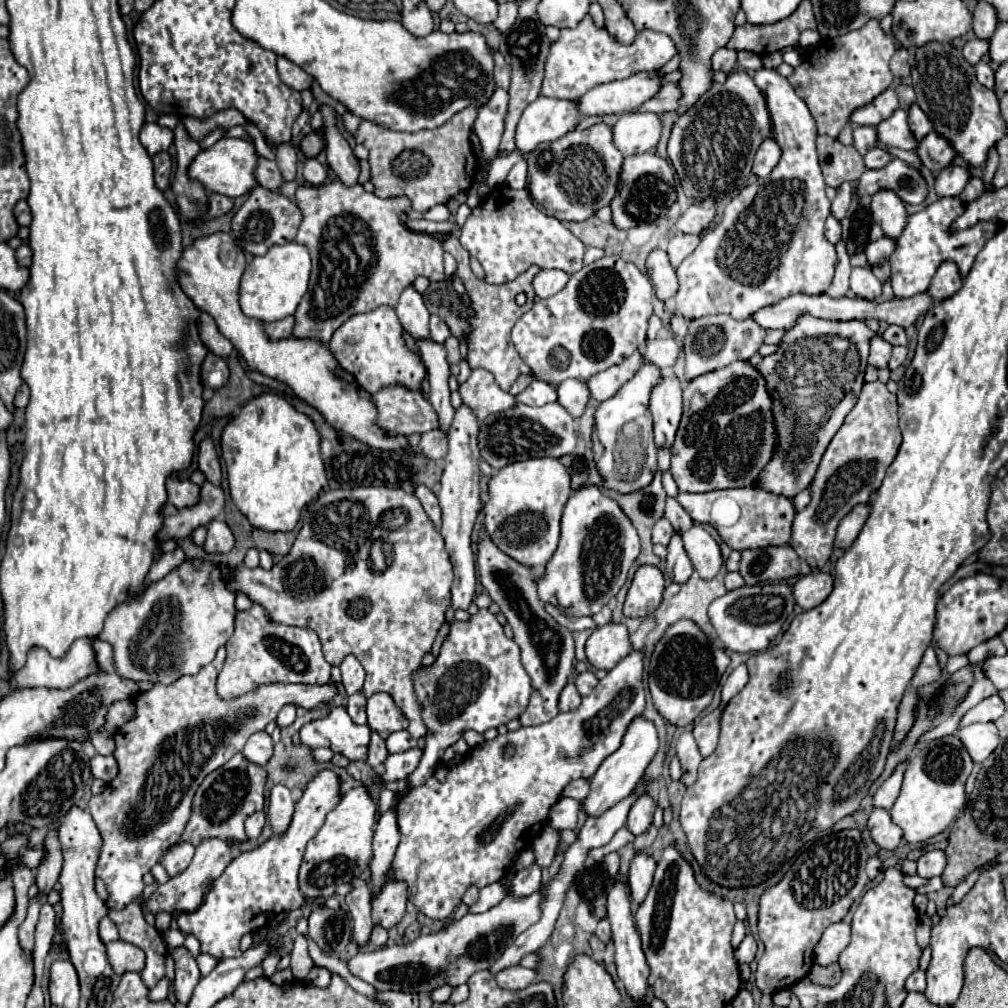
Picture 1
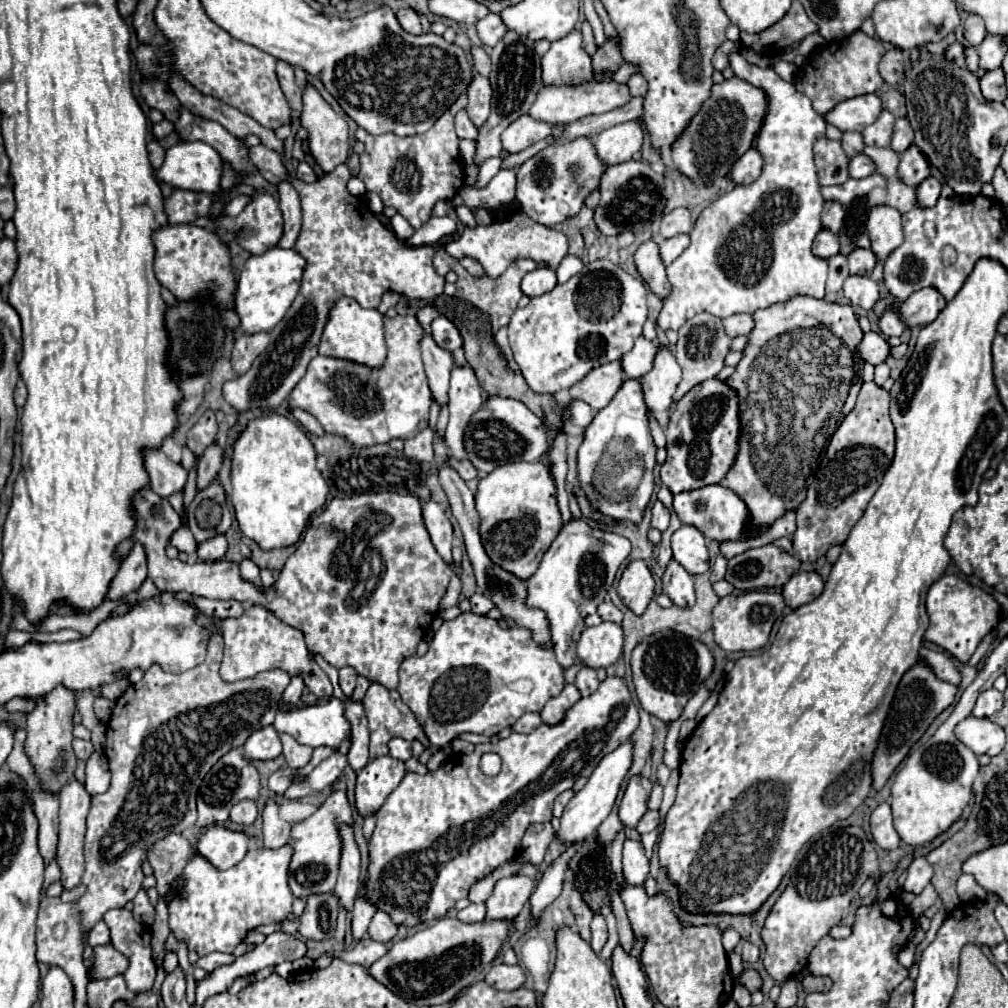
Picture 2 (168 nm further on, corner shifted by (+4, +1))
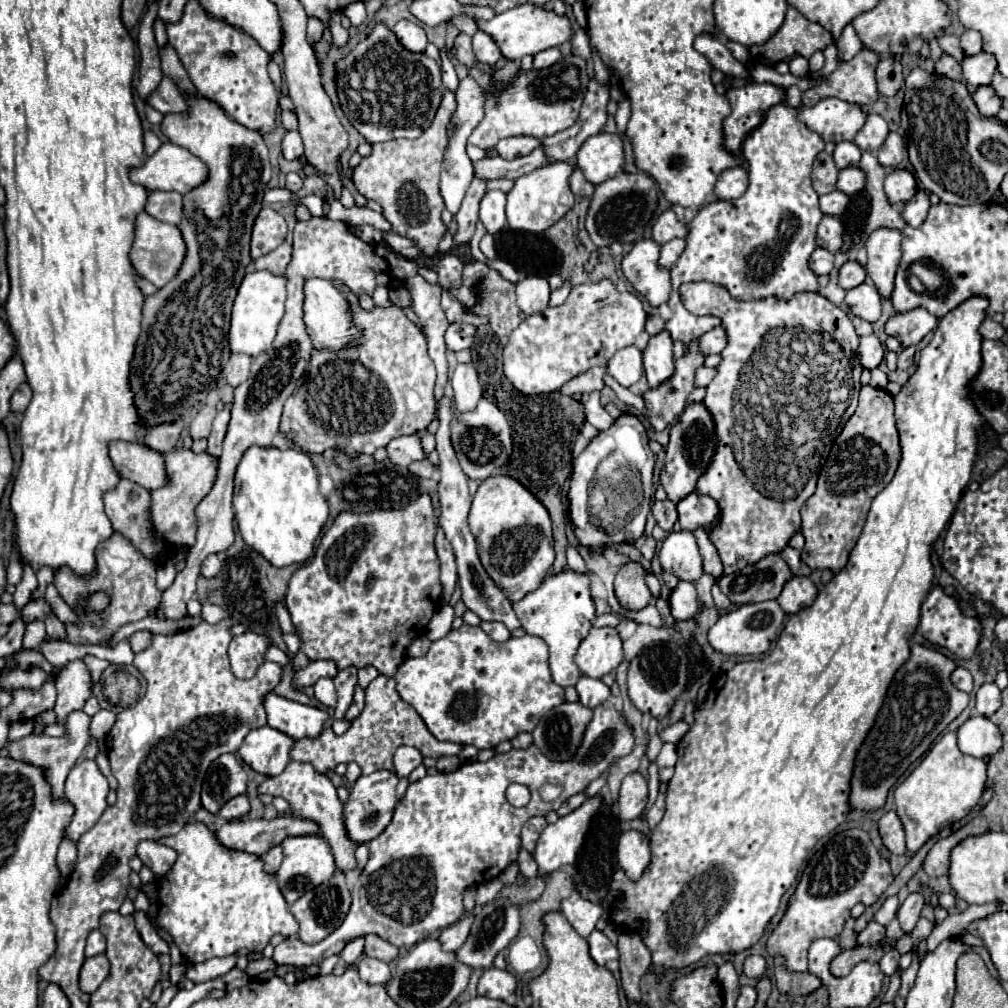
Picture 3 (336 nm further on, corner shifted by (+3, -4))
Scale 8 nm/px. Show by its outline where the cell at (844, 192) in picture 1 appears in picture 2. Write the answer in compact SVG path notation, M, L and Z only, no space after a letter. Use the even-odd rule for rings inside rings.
M826 201L824 203L824 211L822 211L822 225L828 227L830 231L838 233L840 227L842 227L844 215L846 215L846 211L844 211L842 203L838 203L838 201Z

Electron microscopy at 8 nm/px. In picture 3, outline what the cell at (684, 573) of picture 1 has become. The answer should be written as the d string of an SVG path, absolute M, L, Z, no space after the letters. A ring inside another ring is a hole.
M679 582L669 598L671 616L675 620L691 620L699 612L697 592L691 582Z

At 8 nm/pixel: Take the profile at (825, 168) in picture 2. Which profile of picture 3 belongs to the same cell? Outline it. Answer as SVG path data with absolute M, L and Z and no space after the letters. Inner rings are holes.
M821 152L815 162L813 162L813 172L811 172L811 180L813 180L813 188L817 194L829 194L835 190L835 182L837 182L837 174L839 170L833 164L833 158L825 152Z

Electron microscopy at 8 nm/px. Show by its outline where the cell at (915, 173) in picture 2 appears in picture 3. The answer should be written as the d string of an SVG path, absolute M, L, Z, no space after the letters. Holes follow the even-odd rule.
M893 170L885 178L885 196L889 204L903 204L911 200L917 192L917 180L907 170Z

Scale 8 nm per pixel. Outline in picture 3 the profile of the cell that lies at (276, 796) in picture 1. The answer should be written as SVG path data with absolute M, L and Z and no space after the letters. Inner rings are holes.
M273 846L273 848L271 848L271 850L269 850L265 856L263 856L263 862L265 862L263 870L265 870L267 874L277 874L281 860L283 860L283 854L281 854L281 846Z

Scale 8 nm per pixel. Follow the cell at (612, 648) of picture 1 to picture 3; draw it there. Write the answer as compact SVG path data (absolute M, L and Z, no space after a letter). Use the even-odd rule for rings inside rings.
M591 628L575 654L575 664L589 678L601 678L613 672L621 660L623 648L615 628Z

